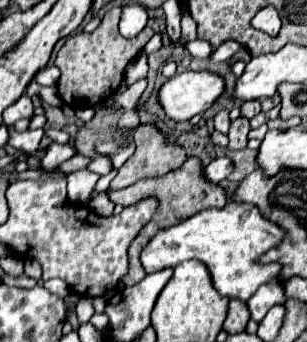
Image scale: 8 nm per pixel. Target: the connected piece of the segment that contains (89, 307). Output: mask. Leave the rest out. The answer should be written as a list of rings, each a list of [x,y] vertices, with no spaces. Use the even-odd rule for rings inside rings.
[[[81,297],[76,305],[76,314],[80,324],[89,322],[95,311],[91,297]]]

